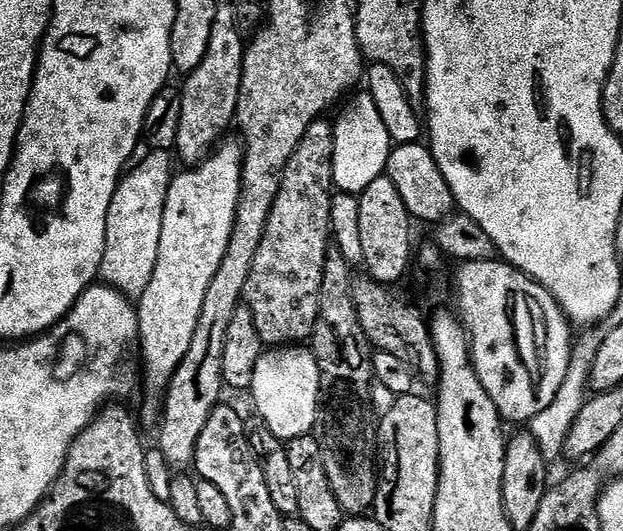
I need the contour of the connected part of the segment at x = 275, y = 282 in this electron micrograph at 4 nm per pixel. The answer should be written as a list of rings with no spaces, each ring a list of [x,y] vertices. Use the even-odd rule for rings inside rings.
[[[327,117],[315,119],[309,129],[305,129],[305,137],[301,137],[283,170],[281,185],[265,225],[265,237],[261,237],[249,281],[245,281],[243,303],[253,313],[261,341],[271,349],[306,344],[315,332],[321,301],[321,273],[325,273],[325,257],[333,239],[334,136],[332,120]]]

